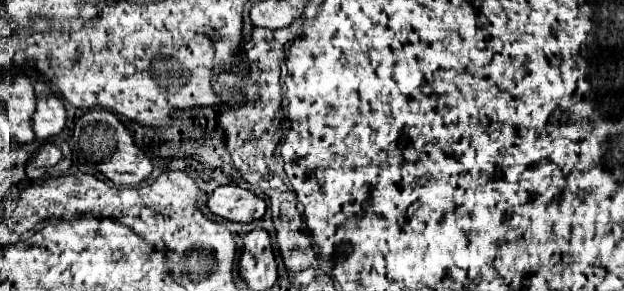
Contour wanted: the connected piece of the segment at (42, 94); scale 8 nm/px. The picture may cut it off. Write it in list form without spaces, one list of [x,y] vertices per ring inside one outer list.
[[[36,81],[36,113],[34,113],[34,133],[38,139],[48,139],[58,135],[66,123],[64,103],[50,91],[44,81]]]

